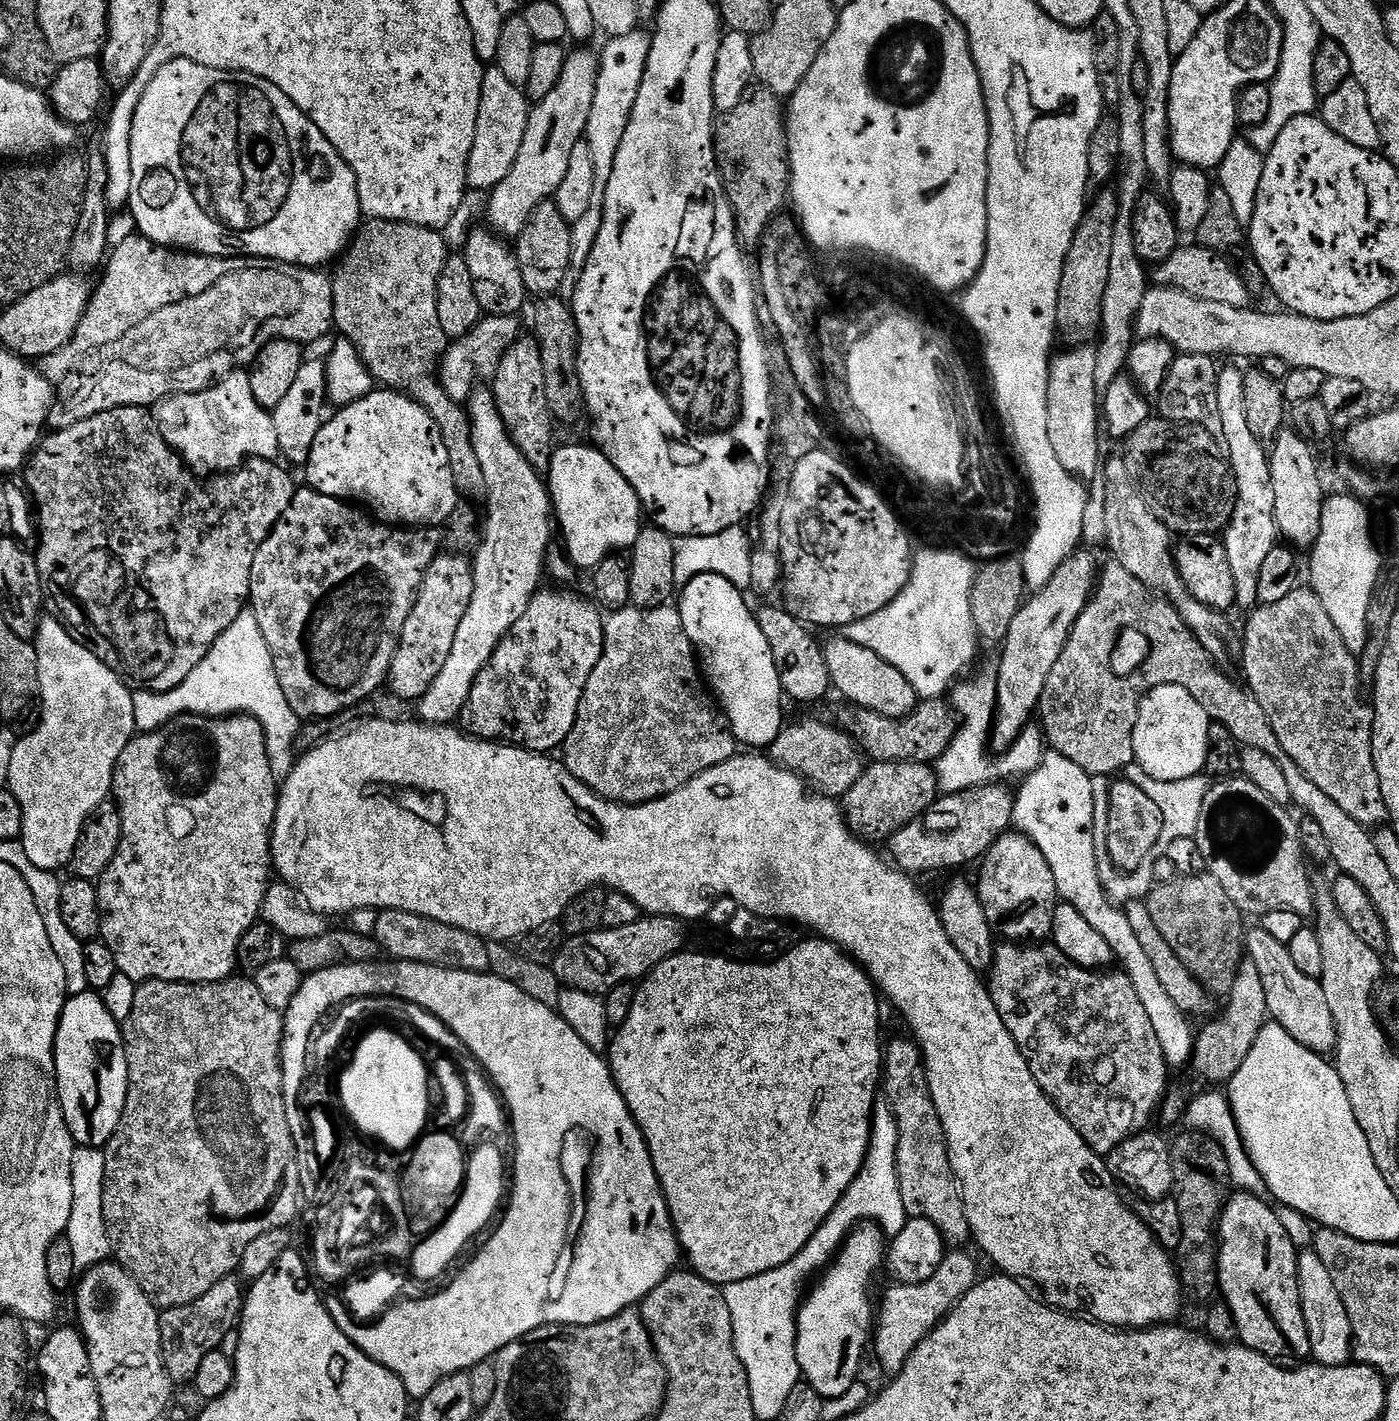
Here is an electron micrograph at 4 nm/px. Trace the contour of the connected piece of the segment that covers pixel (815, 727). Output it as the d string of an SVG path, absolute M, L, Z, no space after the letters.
M800 720L791 724L781 728L780 736L770 745L771 759L781 768L795 772L809 785L817 784L823 795L843 798L866 767L865 757L858 751L856 741L832 722L823 724L820 720Z

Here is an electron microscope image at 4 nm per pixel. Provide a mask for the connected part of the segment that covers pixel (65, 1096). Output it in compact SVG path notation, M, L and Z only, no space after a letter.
M83 990L75 996L69 995L56 1031L56 1093L62 1106L66 1126L73 1141L82 1148L103 1149L118 1130L122 1110L126 1106L128 1093L128 1063L124 1049L124 1034L121 1025L106 1010L103 999L95 991Z

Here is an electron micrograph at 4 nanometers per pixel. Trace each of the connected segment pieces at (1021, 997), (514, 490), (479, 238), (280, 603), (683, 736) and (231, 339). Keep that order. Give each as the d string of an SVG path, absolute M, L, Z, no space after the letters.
M1004 942L995 949L990 975L986 980L986 987L992 996L994 1006L1006 1030L1010 1030L1014 1042L1026 1058L1030 1066L1030 1074L1034 1074L1034 1082L1038 1082L1040 1089L1052 1099L1053 1106L1063 1114L1066 1122L1070 1122L1070 1126L1074 1126L1074 1130L1078 1130L1078 1134L1082 1134L1084 1141L1102 1157L1107 1157L1108 1153L1117 1148L1123 1140L1128 1140L1141 1130L1147 1129L1144 1127L1154 1120L1170 1088L1168 1085L1170 1066L1164 1061L1162 1046L1158 1046L1158 1034L1154 1034L1154 1026L1150 1026L1150 1017L1147 1016L1146 1009L1142 1006L1138 993L1134 991L1127 973L1123 970L1112 971L1080 968L1077 964L1070 963L1066 954L1062 954L1062 950L1058 950L1051 942L1044 942L1039 946L1021 946L1016 942Z
M480 386L466 401L466 411L474 454L478 454L478 462L482 465L482 474L486 478L486 501L488 500L488 521L482 524L482 539L474 552L472 573L474 574L474 594L470 598L470 606L466 606L466 615L458 625L458 634L454 634L454 647L450 649L450 658L446 658L446 666L442 666L438 678L426 690L426 694L418 702L419 719L426 724L447 724L459 721L460 712L470 698L470 690L478 678L478 674L490 662L498 642L526 614L526 606L530 606L532 595L541 587L540 575L546 572L546 561L550 551L548 543L552 540L554 530L554 511L545 481L535 472L533 461L527 460L518 450L516 443L506 430L506 422L502 422L502 414L498 414L496 399L491 387Z
M487 227L484 228L474 229L462 249L470 278L474 278L474 294L478 294L481 313L490 316L516 316L523 313L530 296L522 282L518 258L513 245L507 239L501 238Z
M307 486L296 491L290 506L282 514L274 530L268 534L266 542L262 542L254 558L254 570L250 574L250 611L258 618L262 638L266 638L266 646L272 655L272 665L278 674L282 694L286 694L286 702L290 702L290 710L294 710L294 714L300 717L301 721L316 720L319 716L336 716L339 712L362 703L367 696L374 695L380 687L382 689L385 687L396 646L406 626L406 618L414 606L416 595L420 593L420 583L424 580L430 562L441 548L440 528L409 528L385 524L373 518L367 511L353 506L347 500L340 500L337 496L327 496Z
M631 606L611 613L604 621L604 649L602 658L598 658L598 666L594 666L594 674L586 682L586 690L582 694L582 702L578 706L578 718L574 718L574 730L565 738L562 745L562 763L574 778L578 778L591 792L601 796L603 800L612 800L616 804L645 804L663 796L669 796L674 790L684 788L686 782L698 778L706 770L726 762L737 755L738 745L732 727L718 707L717 701L710 695L705 681L702 679L702 668L698 663L696 649L692 647L690 638L682 626L680 609L676 606L663 608L633 608Z
M139 234L127 236L109 251L103 265L104 277L100 285L92 288L92 297L84 311L84 317L78 322L78 330L54 354L39 361L40 372L52 384L54 399L48 413L48 424L53 429L74 426L94 414L102 414L115 408L147 408L164 400L167 396L177 396L183 392L201 392L217 380L222 380L237 370L247 369L255 364L258 354L270 342L275 340L295 340L309 344L314 338L327 336L333 331L334 306L332 305L332 277L320 268L301 268L294 264L284 264L280 260L261 260L259 256L201 256L195 252L177 251L174 248L158 246L153 240Z

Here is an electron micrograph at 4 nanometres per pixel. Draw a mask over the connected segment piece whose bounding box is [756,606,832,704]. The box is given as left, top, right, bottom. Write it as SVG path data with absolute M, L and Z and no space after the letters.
M783 606L759 609L756 620L762 626L762 634L766 634L766 642L770 642L770 650L778 666L780 691L787 699L789 696L800 704L812 704L830 692L832 679L828 673L821 641L816 641L805 625L791 616Z

